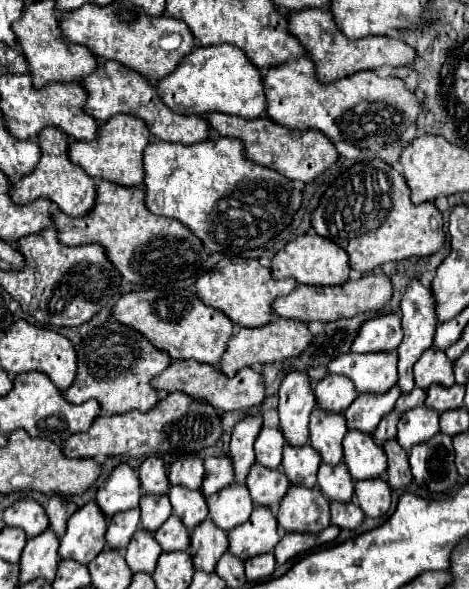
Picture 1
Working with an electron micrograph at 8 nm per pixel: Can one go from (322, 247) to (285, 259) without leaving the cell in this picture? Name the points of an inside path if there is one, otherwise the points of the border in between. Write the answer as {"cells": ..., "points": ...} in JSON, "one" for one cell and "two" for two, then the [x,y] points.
{"cells":"one","points":[[287,260]]}

